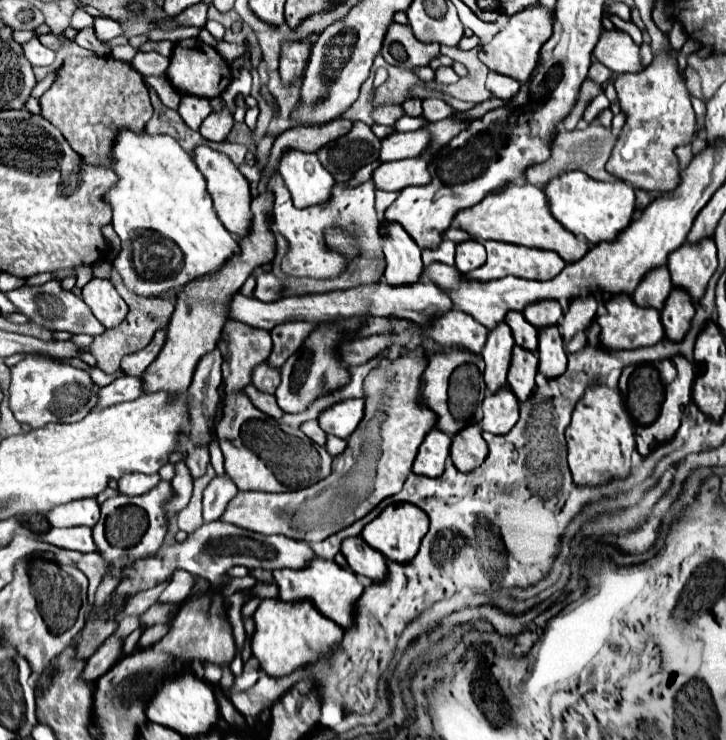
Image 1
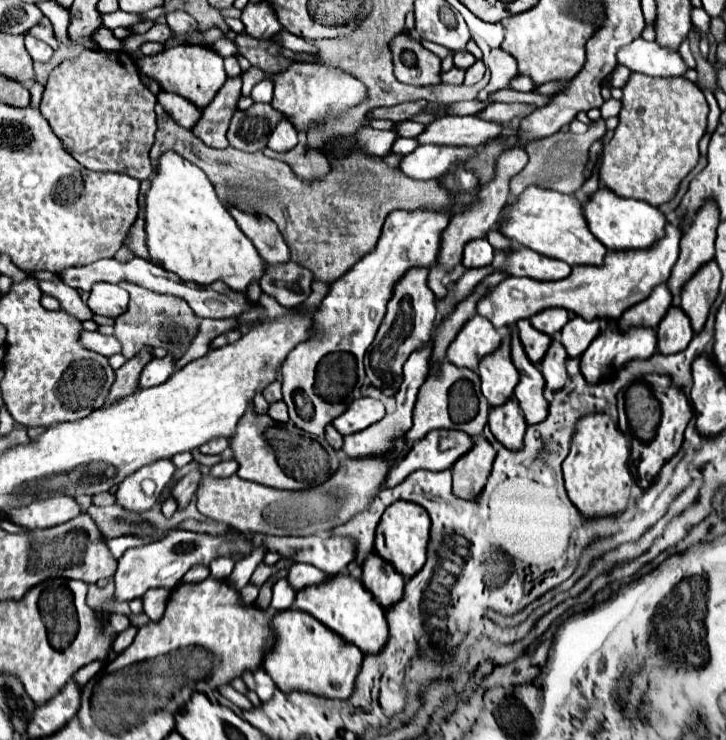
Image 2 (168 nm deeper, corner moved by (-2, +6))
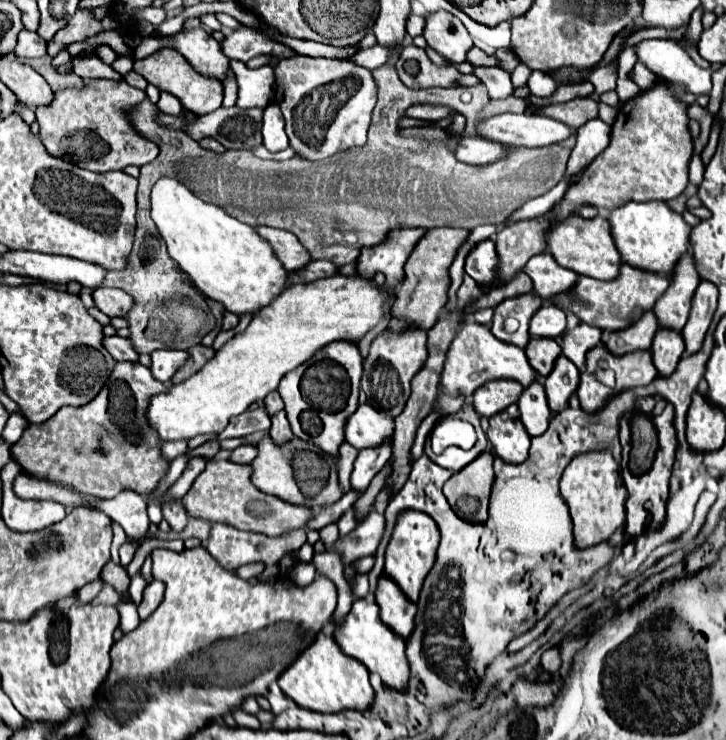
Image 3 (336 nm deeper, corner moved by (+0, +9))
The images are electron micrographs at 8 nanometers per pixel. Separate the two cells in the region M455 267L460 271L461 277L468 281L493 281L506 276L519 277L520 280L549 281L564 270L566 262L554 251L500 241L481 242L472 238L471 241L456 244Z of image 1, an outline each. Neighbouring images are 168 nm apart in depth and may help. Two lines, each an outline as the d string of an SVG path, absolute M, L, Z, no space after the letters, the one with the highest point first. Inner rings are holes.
M473 239L457 243L455 251L455 267L461 274L482 267L487 260L487 251L483 242Z
M491 240L483 242L483 244L487 251L486 263L474 271L461 274L461 277L468 281L493 281L506 276L519 277L520 280L549 281L549 279L557 277L566 267L566 262L554 251L526 248Z

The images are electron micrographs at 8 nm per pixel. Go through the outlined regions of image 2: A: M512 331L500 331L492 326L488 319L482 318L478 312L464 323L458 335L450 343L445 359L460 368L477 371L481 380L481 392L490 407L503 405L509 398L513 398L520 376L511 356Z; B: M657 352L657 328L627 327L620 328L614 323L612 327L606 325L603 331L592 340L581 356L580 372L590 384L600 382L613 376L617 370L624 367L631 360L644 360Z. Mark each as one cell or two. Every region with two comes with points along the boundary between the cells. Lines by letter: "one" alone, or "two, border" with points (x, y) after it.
A: two, border (502, 331), (502, 340), (498, 348), (479, 361), (477, 370)
B: one

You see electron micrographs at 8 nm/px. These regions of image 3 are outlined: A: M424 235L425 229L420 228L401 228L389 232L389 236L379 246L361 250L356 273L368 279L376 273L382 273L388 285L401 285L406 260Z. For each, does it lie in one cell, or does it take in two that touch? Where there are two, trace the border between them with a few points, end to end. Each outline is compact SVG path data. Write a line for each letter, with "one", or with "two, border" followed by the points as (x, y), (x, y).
A: one

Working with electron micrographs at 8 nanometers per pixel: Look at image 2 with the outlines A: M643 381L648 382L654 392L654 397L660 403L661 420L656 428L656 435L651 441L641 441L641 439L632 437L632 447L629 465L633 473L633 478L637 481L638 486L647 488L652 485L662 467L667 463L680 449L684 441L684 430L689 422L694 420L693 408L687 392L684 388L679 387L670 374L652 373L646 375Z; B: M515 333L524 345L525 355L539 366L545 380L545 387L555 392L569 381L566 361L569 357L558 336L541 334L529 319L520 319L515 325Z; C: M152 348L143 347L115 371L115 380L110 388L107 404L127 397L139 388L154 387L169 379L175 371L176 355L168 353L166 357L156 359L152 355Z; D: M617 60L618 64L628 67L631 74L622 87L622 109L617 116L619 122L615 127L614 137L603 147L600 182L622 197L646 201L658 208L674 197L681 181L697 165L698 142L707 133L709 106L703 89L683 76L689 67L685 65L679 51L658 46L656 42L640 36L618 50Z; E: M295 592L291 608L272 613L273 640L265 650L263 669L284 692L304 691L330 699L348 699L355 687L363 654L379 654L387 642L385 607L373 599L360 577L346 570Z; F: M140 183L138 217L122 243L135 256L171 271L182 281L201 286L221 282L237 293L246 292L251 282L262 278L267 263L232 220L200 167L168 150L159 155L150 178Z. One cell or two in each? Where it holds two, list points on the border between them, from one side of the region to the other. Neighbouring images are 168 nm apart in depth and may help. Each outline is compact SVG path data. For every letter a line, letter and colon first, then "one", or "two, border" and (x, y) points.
A: one
B: two, border (554, 337), (546, 351), (538, 365)
C: two, border (154, 358), (140, 371), (137, 378), (138, 388)
D: two, border (631, 72), (642, 72), (657, 77), (682, 76)
E: two, border (292, 607), (311, 614), (347, 644), (354, 645), (362, 654)
F: two, border (148, 179), (149, 185), (143, 193), (143, 230), (149, 260)

